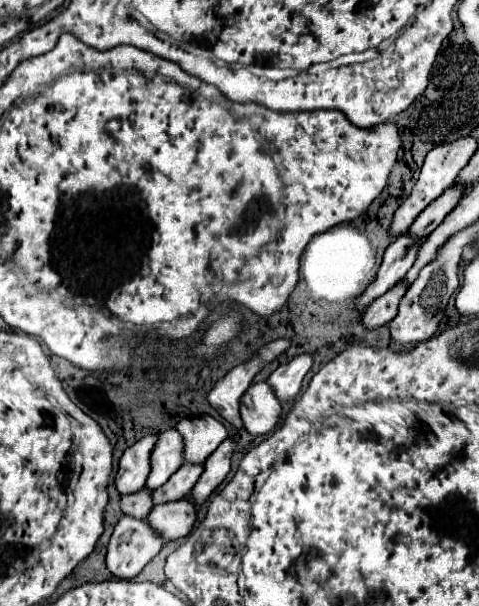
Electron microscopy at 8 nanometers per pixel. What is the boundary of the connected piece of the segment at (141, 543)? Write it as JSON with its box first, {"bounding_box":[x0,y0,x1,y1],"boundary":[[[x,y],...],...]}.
{"bounding_box":[107,515,163,579],"boundary":[[[123,515],[107,547],[107,567],[113,575],[131,579],[161,551],[163,543],[147,519]]]}

